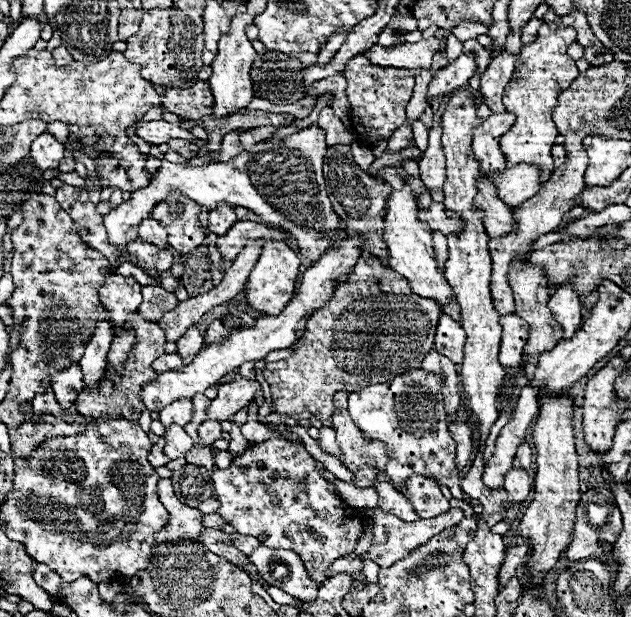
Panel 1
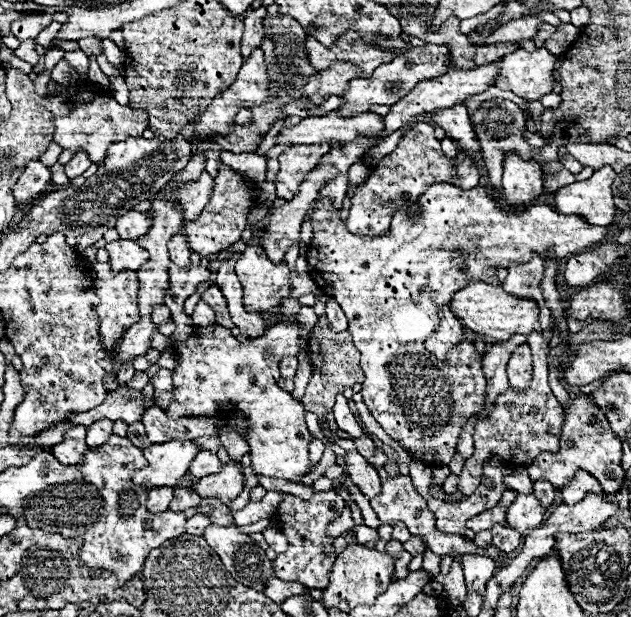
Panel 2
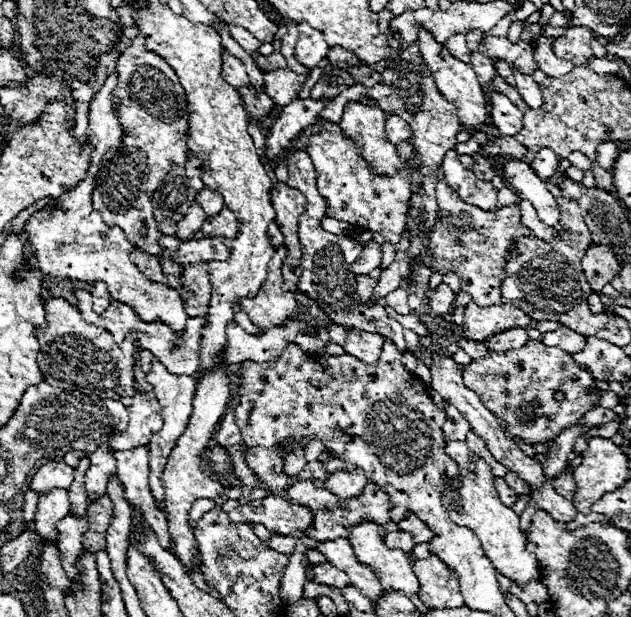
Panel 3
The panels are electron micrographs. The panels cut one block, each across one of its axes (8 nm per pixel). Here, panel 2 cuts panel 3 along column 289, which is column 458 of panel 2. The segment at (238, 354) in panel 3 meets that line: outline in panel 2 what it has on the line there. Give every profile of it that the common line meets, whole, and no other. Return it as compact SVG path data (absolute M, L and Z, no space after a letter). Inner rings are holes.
M448 306L440 308L440 330L436 330L426 342L426 350L432 352L438 360L446 360L446 354L460 344L462 338L462 324L460 320L456 320L456 316L452 316Z

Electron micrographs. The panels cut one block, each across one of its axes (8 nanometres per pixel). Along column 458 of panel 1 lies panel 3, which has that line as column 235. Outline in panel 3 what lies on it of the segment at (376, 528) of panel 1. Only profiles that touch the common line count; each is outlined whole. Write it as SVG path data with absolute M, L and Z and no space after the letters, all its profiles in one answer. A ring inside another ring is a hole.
M268 494L262 500L254 500L246 506L238 506L236 510L228 512L232 522L244 522L244 524L264 524L270 532L288 536L294 534L294 530L308 530L314 522L314 512L308 506L292 504L280 496Z

